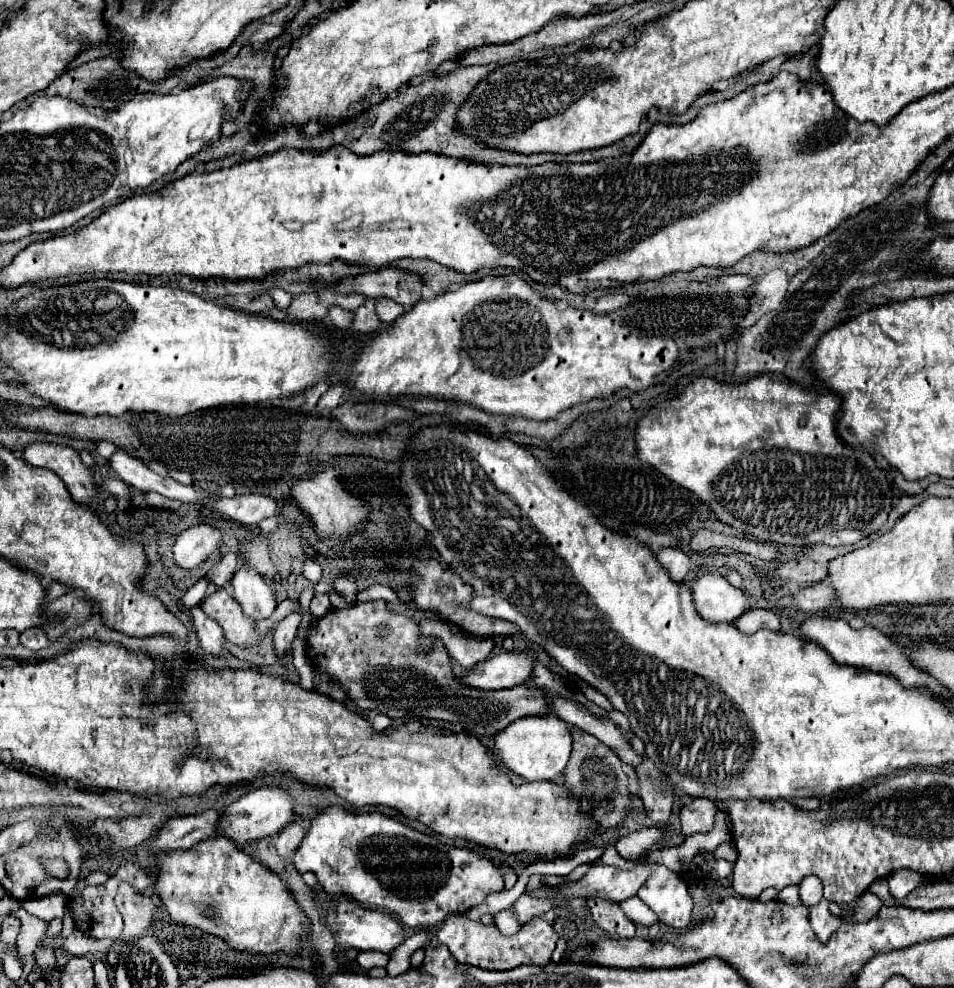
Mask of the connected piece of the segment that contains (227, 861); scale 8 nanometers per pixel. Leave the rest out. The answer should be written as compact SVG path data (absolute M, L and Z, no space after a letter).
M212 837L198 841L188 851L162 851L156 855L156 893L160 897L162 909L180 925L198 927L206 933L222 937L230 947L250 953L276 953L284 951L286 955L296 955L300 949L300 939L310 933L310 923L296 903L292 891L284 881L272 873L262 863L248 857L240 851L234 841L228 837Z

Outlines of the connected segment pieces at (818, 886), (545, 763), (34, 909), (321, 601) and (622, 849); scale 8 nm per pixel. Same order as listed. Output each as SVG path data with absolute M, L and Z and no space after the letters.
M814 875L804 877L798 887L800 887L800 899L804 905L808 905L808 907L818 905L818 901L822 899L822 883L818 881L818 877L814 877Z
M528 715L514 721L504 731L500 731L494 737L492 751L498 755L502 765L512 769L522 779L552 781L554 777L564 773L570 757L570 745L572 745L572 731L566 725L566 721L554 715Z
M50 893L42 899L22 901L22 907L28 913L32 913L34 917L40 917L44 921L52 921L54 917L62 917L64 915L64 905L66 905L66 897L62 893Z
M316 594L310 603L311 613L319 618L325 615L325 613L332 607L327 594Z
M644 827L636 833L624 835L618 843L616 843L616 851L624 857L624 859L638 859L642 853L646 853L654 843L662 841L666 837L666 829L662 827Z

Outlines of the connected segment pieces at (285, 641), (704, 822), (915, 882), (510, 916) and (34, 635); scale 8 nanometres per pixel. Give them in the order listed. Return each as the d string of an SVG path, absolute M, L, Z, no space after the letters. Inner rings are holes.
M292 611L288 613L276 627L274 631L274 645L276 645L276 653L278 657L284 657L286 653L290 653L290 647L292 647L292 641L296 637L296 629L300 625L300 613Z
M688 799L686 805L680 811L680 823L682 823L682 833L692 835L692 833L708 833L714 825L714 815L716 815L716 805L714 801L702 801L702 799Z
M896 871L888 875L888 883L890 883L890 893L896 899L904 899L910 891L924 885L926 881L922 881L922 877L918 877L914 871Z
M512 907L496 913L496 915L494 915L494 923L496 923L498 931L500 931L504 937L512 937L512 935L516 935L516 933L522 929L522 923L518 921L516 911L514 911Z
M30 627L30 629L26 629L26 631L22 631L20 633L20 643L24 645L24 647L28 647L28 649L42 649L42 647L48 647L48 639L46 639L46 635L44 635L44 631L42 629L34 629L34 627Z

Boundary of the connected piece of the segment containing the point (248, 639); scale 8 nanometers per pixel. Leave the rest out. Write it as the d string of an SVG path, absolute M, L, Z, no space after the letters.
M218 589L216 593L208 595L198 605L210 619L218 621L224 627L226 639L234 645L260 645L264 635L254 631L254 621L242 615L240 605L234 601L232 593L226 589Z

